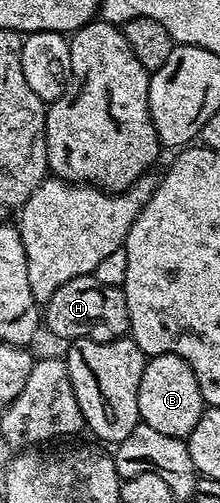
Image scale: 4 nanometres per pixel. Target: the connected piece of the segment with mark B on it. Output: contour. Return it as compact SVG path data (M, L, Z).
M171 353L151 357L140 375L138 392L138 416L141 424L160 431L163 435L172 435L183 439L189 438L190 432L200 423L204 412L204 402L200 383L184 359Z

